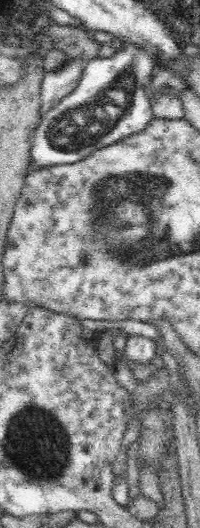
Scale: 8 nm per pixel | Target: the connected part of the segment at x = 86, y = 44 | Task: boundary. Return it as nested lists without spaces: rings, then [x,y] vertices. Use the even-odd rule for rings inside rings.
[[[54,21],[44,28],[45,35],[52,40],[54,48],[64,51],[69,58],[81,58],[82,62],[88,62],[99,56],[101,44],[96,39],[90,38],[80,24],[75,26],[58,25]]]

